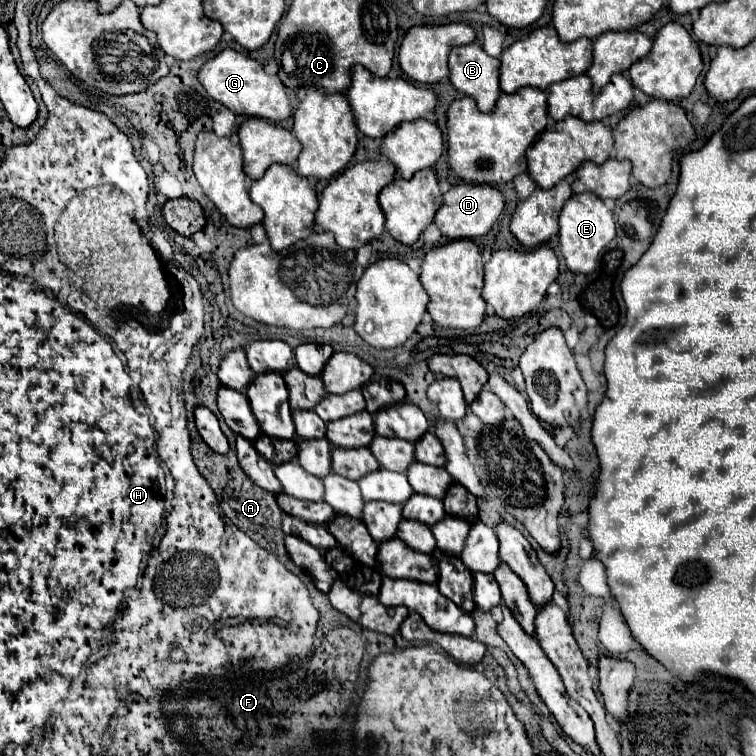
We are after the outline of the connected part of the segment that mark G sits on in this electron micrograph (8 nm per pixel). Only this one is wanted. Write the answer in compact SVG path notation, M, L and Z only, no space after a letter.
M232 48L222 50L218 56L210 58L200 74L198 80L206 88L206 92L226 108L230 108L234 114L242 114L248 118L262 118L268 122L284 122L292 114L292 106L286 94L286 86L280 82L278 74L266 74L264 66L248 58Z

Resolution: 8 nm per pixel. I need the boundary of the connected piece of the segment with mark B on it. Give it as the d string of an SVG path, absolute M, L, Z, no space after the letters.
M478 42L452 48L450 52L452 84L472 96L480 112L492 112L500 96L500 60L488 56Z

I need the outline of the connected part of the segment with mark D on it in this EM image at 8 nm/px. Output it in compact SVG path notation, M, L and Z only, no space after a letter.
M456 184L444 194L444 204L436 212L434 222L438 230L450 240L478 238L478 236L484 236L492 228L492 224L502 214L502 208L504 208L504 198L500 190L492 186L480 186L480 184Z

